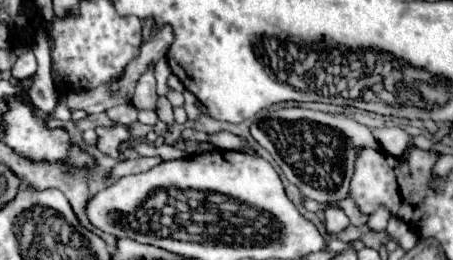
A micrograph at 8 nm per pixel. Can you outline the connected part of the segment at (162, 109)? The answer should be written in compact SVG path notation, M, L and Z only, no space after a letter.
M165 96L159 98L159 102L157 102L157 116L159 116L159 120L165 122L167 128L171 130L171 126L175 124L175 118L173 118L173 108L171 108L171 104L169 104L169 100L167 100Z

